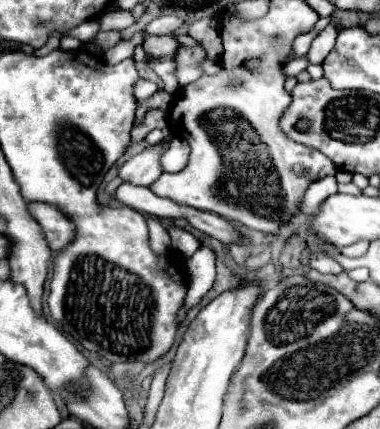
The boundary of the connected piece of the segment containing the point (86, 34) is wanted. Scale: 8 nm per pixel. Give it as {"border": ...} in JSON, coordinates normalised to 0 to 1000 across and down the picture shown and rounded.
{"border":[[[237,44],[182,72],[179,84],[203,89],[216,98],[229,98],[253,84],[253,79],[261,75],[261,68],[261,51],[250,44]]]}

